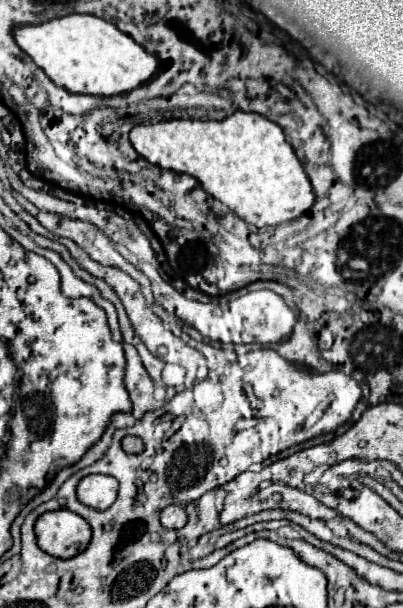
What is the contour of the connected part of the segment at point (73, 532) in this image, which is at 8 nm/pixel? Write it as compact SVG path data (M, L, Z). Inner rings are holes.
M66 508L42 514L34 530L38 546L56 558L74 558L88 548L92 538L90 524Z

